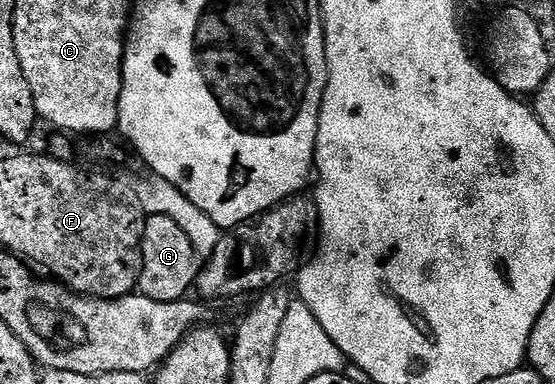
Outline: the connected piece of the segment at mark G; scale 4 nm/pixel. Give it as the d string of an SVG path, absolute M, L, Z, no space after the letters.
M159 212L144 219L139 230L139 273L137 290L143 297L157 301L179 301L189 294L197 285L197 275L201 273L202 263L191 244L187 240L187 232L171 220L171 216L163 216Z

